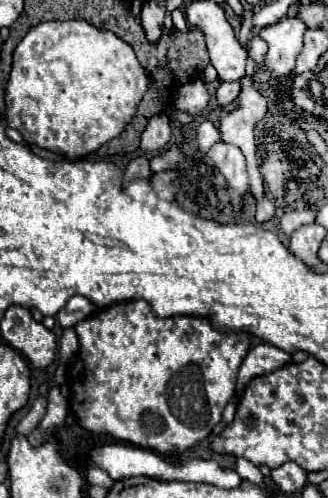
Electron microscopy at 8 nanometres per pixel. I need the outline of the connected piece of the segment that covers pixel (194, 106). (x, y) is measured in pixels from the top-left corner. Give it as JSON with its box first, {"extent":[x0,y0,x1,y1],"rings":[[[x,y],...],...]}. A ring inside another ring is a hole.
{"extent":[175,80,209,116],"rings":[[[201,80],[181,86],[175,96],[175,106],[193,116],[201,116],[207,104],[209,104],[209,92]]]}

